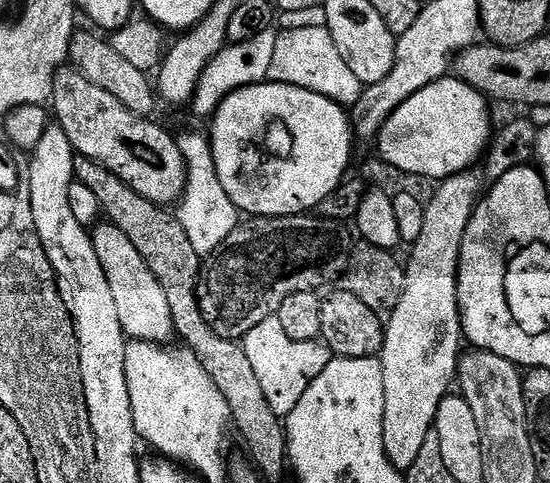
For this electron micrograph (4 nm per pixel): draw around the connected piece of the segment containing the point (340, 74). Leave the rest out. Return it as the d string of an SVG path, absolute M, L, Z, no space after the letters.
M327 27L280 31L268 79L274 83L289 83L295 87L310 89L341 105L354 105L365 89L365 84L354 77L350 65L346 65L342 53L338 53L338 45L334 45L334 37Z

